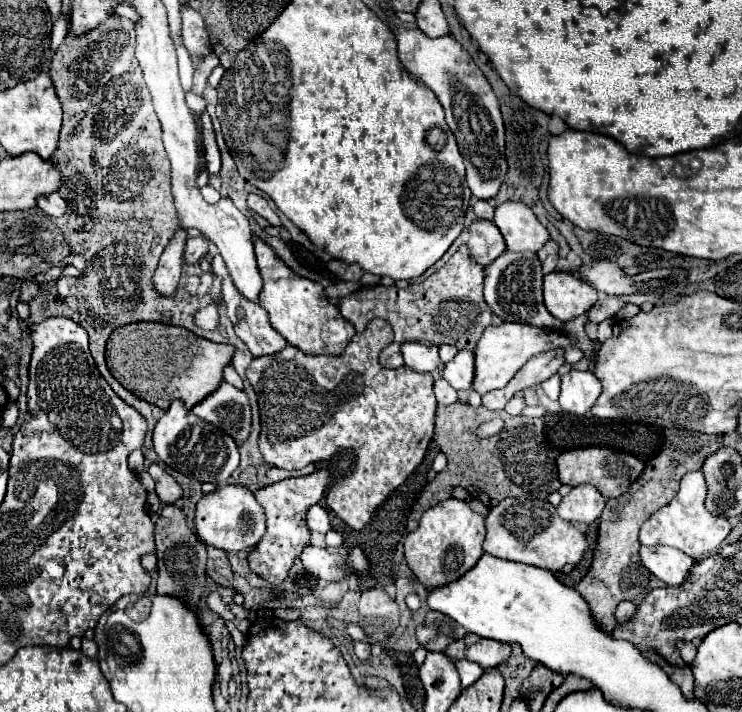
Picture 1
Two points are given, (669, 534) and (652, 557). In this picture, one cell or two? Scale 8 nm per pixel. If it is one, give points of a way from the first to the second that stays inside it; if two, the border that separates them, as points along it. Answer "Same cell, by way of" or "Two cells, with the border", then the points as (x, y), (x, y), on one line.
Two cells, with the border (641, 545), (649, 547), (660, 545), (677, 548), (695, 561)

